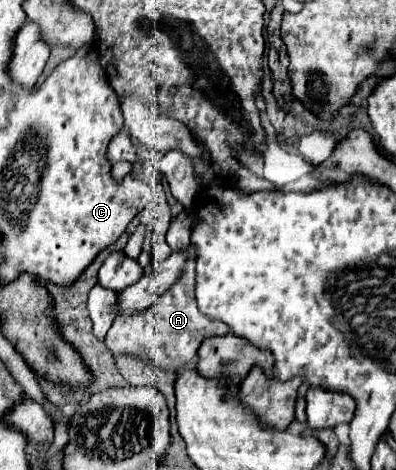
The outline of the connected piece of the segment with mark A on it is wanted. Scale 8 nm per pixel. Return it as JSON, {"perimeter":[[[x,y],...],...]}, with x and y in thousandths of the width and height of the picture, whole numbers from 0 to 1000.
{"perimeter":[[[477,555],[462,572],[452,598],[366,662],[341,662],[331,670],[301,670],[265,713],[265,738],[285,755],[346,755],[371,772],[396,777],[417,789],[452,789],[462,777],[497,760],[497,743],[513,721],[543,713],[573,713],[578,696],[558,683],[528,679],[497,653],[492,636],[492,555]]]}

